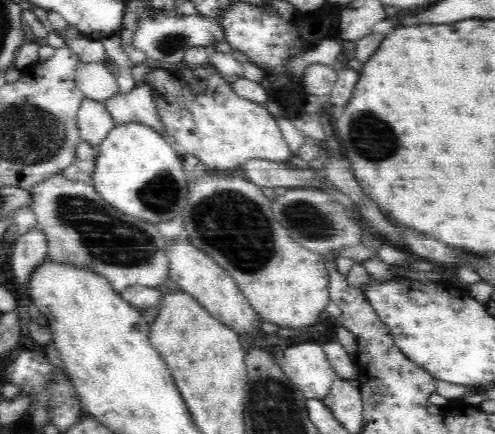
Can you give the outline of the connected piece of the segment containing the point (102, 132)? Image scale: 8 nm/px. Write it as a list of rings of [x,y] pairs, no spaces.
[[[85,98],[79,104],[76,120],[81,139],[87,141],[91,146],[100,145],[116,125],[105,102],[89,98]]]

